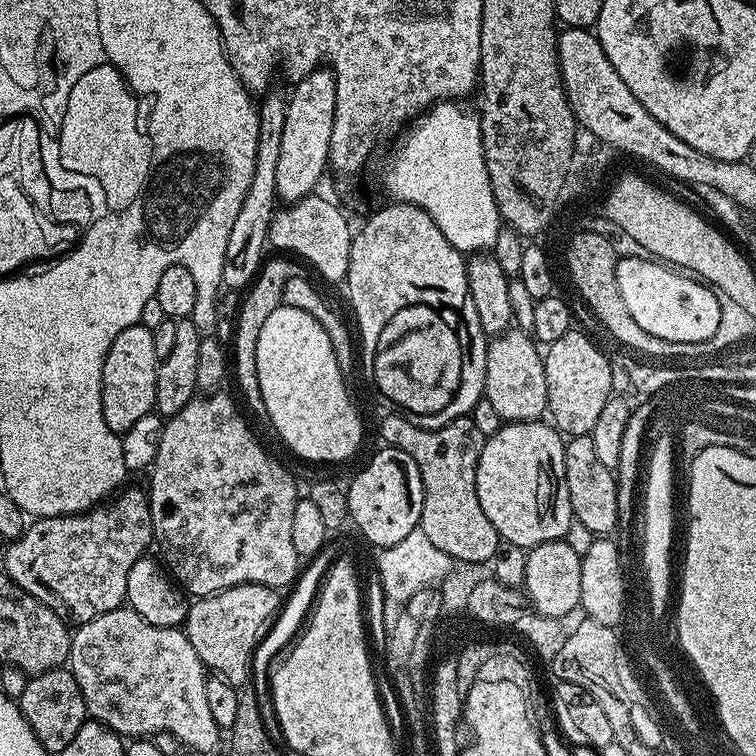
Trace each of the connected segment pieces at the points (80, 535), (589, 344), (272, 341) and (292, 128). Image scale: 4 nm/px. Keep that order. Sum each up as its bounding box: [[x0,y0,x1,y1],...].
[[2,487,154,626],[543,330,614,438],[257,304,364,464],[276,66,336,205]]

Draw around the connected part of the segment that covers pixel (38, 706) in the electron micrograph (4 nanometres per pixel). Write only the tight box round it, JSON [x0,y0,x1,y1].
[18,666,89,754]

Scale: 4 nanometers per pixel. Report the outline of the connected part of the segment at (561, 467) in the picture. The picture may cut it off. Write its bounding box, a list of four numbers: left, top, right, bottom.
[476,419,574,550]

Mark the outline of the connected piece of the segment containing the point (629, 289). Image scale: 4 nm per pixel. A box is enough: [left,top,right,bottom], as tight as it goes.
[616,255,722,346]

